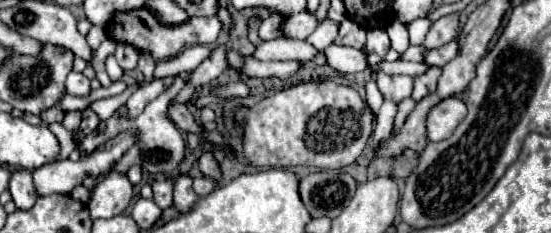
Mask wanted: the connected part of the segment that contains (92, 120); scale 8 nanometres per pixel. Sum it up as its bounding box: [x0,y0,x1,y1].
[77,108,99,144]

